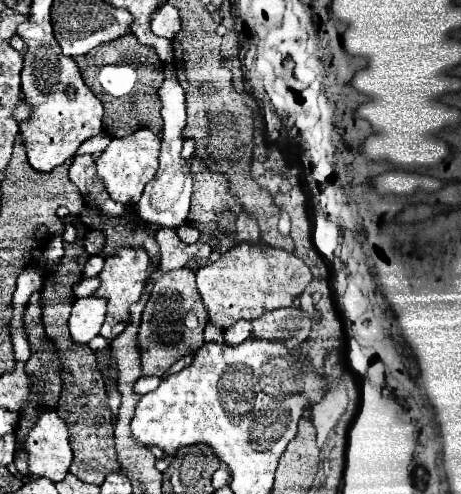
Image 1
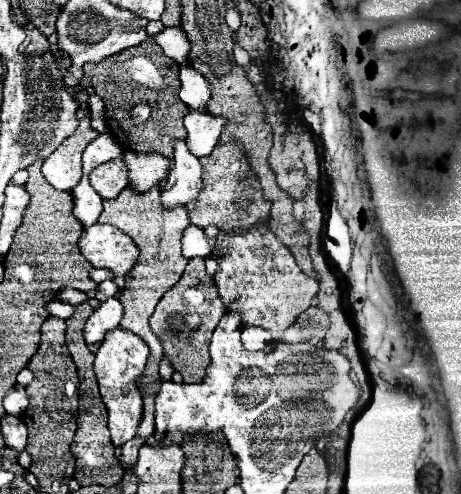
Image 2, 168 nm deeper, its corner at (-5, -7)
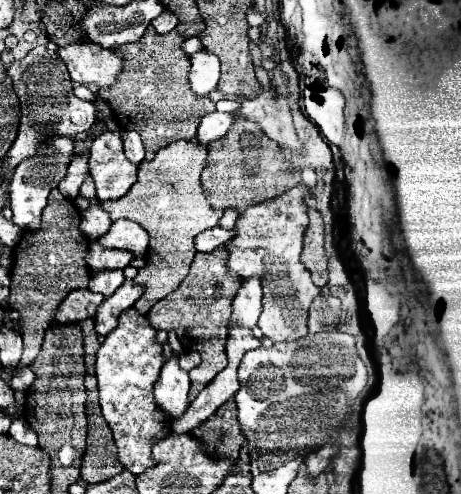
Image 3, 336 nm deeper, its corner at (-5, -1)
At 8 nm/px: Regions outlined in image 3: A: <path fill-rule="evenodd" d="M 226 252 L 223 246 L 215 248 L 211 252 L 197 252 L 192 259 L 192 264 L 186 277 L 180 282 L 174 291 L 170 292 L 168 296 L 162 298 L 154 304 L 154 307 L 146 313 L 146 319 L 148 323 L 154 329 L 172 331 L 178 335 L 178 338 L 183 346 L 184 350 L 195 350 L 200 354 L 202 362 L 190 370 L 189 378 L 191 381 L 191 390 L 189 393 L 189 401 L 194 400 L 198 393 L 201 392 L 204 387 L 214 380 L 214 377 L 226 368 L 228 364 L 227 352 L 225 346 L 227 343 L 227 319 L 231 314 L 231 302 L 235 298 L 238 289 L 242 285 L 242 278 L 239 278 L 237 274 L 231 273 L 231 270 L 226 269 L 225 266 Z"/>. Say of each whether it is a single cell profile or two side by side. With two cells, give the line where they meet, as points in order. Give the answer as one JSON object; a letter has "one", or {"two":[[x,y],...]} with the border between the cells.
{"A":"one"}

